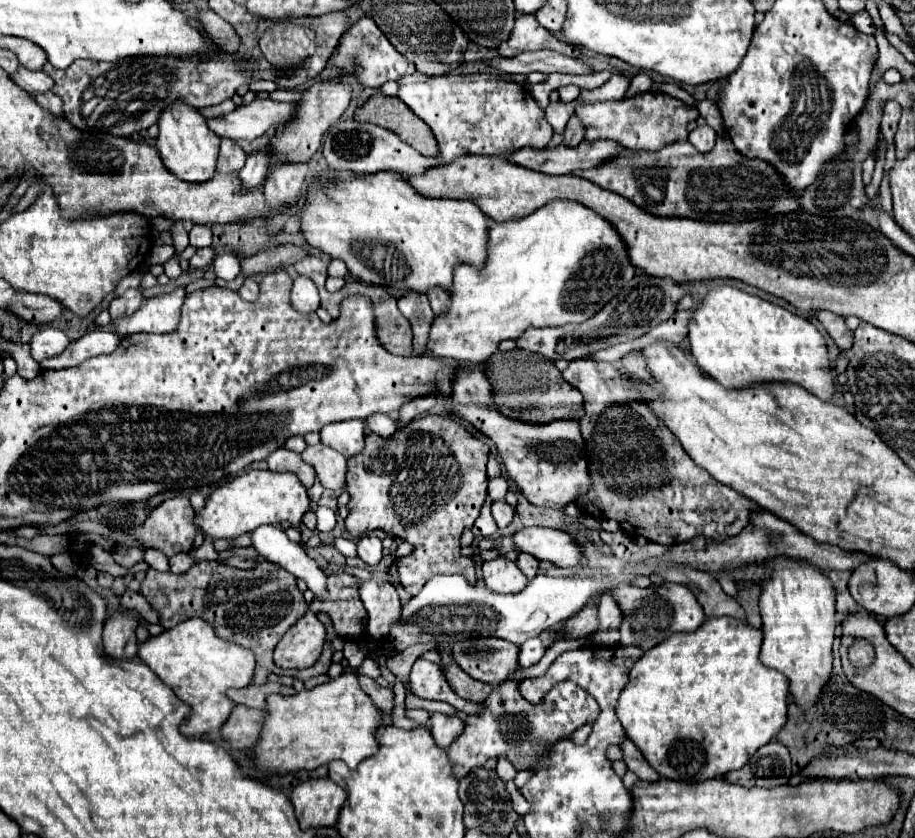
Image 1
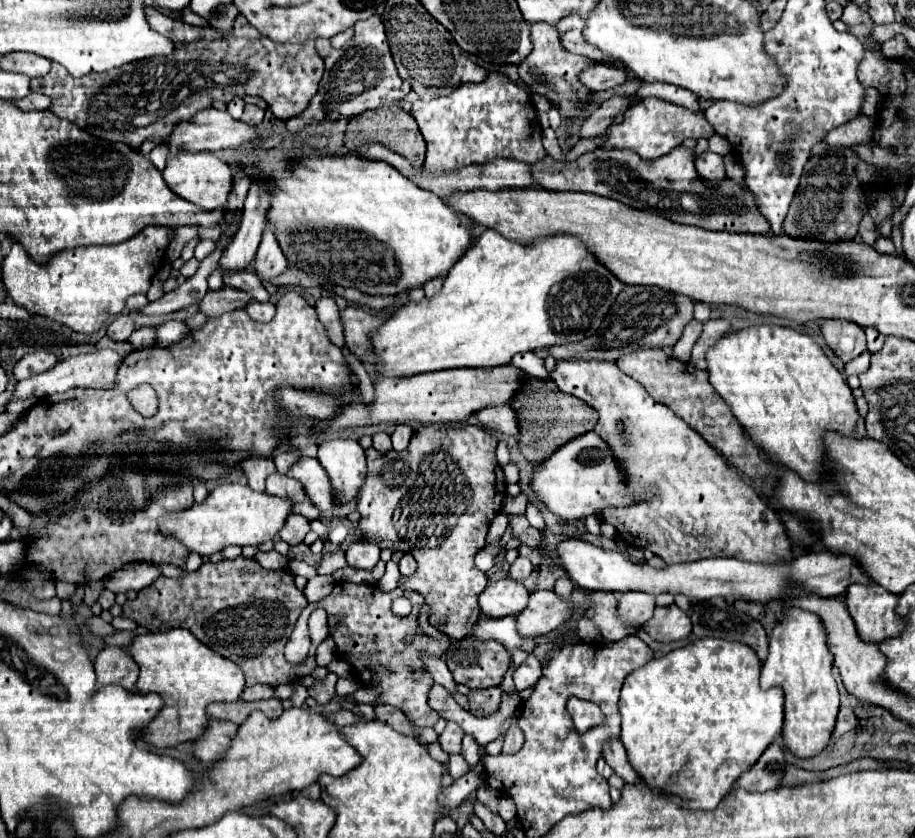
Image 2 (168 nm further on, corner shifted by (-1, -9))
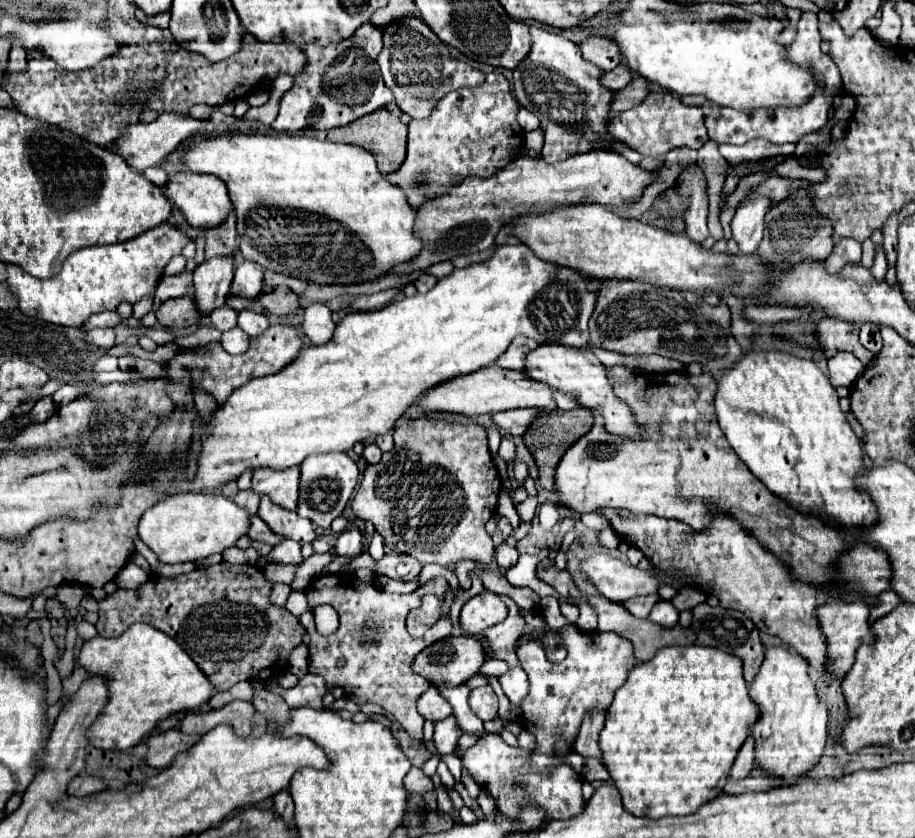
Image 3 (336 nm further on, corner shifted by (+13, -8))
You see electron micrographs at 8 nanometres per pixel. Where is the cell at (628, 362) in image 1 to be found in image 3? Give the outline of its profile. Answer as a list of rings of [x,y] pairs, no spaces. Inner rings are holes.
[[[638,373],[630,383],[614,383],[614,391],[634,409],[638,423],[646,429],[646,433],[636,439],[614,437],[602,429],[602,419],[596,419],[592,429],[576,443],[572,443],[556,465],[554,491],[558,495],[558,505],[568,507],[576,513],[590,513],[602,507],[628,509],[632,513],[652,513],[658,517],[684,521],[692,529],[706,527],[706,513],[710,513],[710,509],[726,509],[734,513],[738,521],[744,521],[742,525],[746,525],[754,533],[754,537],[758,537],[758,541],[762,541],[766,549],[770,549],[770,553],[784,561],[798,581],[810,583],[818,589],[818,577],[822,577],[822,573],[830,569],[830,565],[834,565],[834,557],[838,557],[838,553],[842,553],[842,549],[848,549],[852,543],[848,543],[832,525],[822,523],[816,515],[802,515],[780,495],[770,495],[768,487],[734,453],[716,421],[712,405],[714,377],[710,373]]]

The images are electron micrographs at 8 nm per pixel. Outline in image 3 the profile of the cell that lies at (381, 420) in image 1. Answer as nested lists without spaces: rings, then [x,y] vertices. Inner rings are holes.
[[[368,443],[368,445],[364,447],[364,451],[362,451],[362,457],[364,457],[368,463],[378,463],[380,457],[382,457],[382,451],[378,449],[376,443]]]

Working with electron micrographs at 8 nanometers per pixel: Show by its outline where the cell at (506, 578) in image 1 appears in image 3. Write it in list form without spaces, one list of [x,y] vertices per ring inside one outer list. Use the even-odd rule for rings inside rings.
[[[484,589],[482,593],[468,599],[460,611],[460,625],[464,633],[478,635],[488,627],[504,621],[508,615],[508,607],[502,597],[494,591]]]

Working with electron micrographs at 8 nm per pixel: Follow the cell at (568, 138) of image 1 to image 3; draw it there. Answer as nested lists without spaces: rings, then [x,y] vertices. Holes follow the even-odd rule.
[[[642,77],[634,79],[630,85],[626,85],[620,91],[614,91],[614,99],[610,103],[610,115],[618,115],[620,111],[632,109],[634,105],[638,105],[638,101],[642,101],[642,97],[648,93],[648,83],[642,81]]]

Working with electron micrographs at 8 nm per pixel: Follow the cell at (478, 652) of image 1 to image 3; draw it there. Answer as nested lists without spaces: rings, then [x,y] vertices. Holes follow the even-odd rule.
[[[460,635],[460,637],[448,637],[442,641],[436,641],[434,645],[426,647],[416,659],[414,659],[414,671],[422,677],[426,677],[428,681],[432,681],[432,685],[446,685],[446,687],[458,687],[464,681],[468,681],[470,677],[478,675],[480,667],[486,661],[486,651],[480,645],[478,639],[470,637],[470,635]]]

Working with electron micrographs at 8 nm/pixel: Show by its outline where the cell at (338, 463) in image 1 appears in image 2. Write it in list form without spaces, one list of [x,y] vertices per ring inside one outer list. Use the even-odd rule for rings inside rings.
[[[300,458],[288,472],[286,476],[296,478],[302,486],[308,498],[312,498],[312,504],[318,506],[320,512],[330,512],[334,508],[334,496],[332,496],[332,486],[328,480],[328,474],[320,466],[318,460],[314,458]]]

